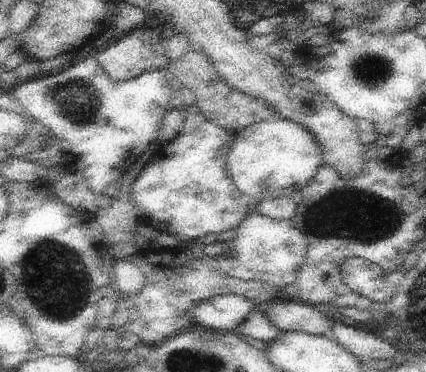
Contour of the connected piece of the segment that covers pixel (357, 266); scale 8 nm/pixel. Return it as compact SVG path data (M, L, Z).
M348 257L340 270L348 288L368 297L375 305L390 302L404 276L401 268L386 273L381 266L362 257Z

